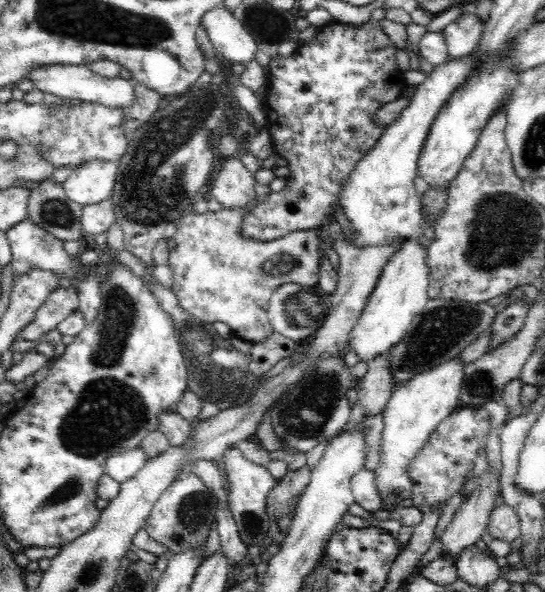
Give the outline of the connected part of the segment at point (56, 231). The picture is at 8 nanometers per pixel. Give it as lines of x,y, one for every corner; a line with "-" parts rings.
51,178
38,182
32,189
32,194
28,202
28,219
44,229
52,237
62,241
81,240
85,233
81,226
83,207
76,202
70,201
66,196
63,184
54,182

